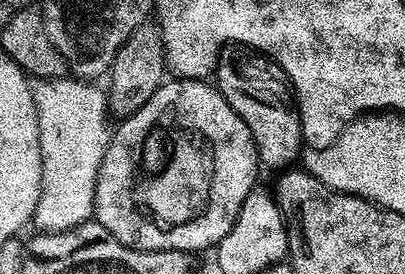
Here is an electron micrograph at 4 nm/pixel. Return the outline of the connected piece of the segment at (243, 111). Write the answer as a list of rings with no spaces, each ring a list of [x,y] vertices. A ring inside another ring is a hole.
[[[229,47],[221,54],[221,58],[217,61],[217,67],[215,70],[215,84],[217,90],[223,95],[223,99],[227,99],[227,103],[231,103],[231,107],[235,111],[235,115],[239,115],[243,119],[243,123],[247,123],[247,127],[251,127],[251,135],[255,139],[257,144],[257,156],[260,164],[265,165],[269,169],[277,169],[276,171],[285,171],[290,168],[289,165],[293,160],[300,158],[303,153],[303,142],[301,140],[301,114],[297,111],[297,102],[295,100],[295,94],[289,84],[289,76],[282,71],[282,69],[273,62],[269,57],[266,57],[264,53],[256,52],[248,47]]]

